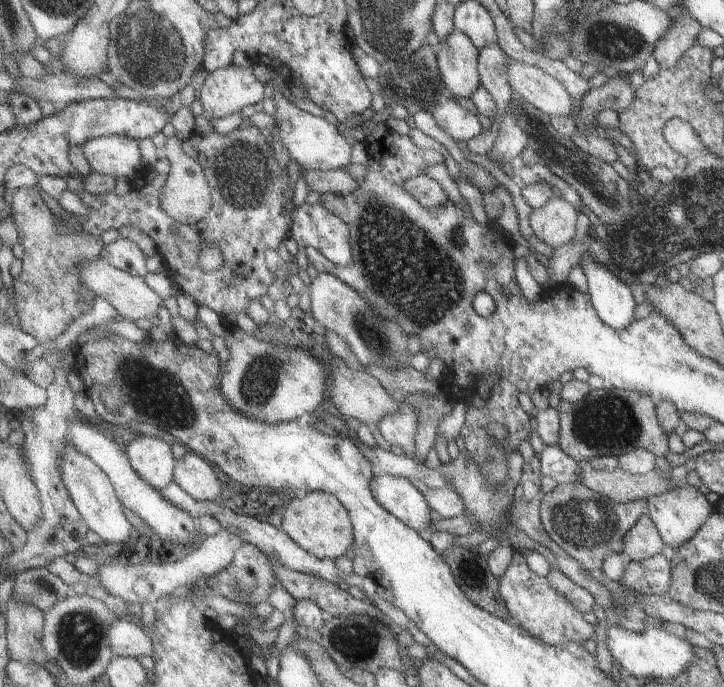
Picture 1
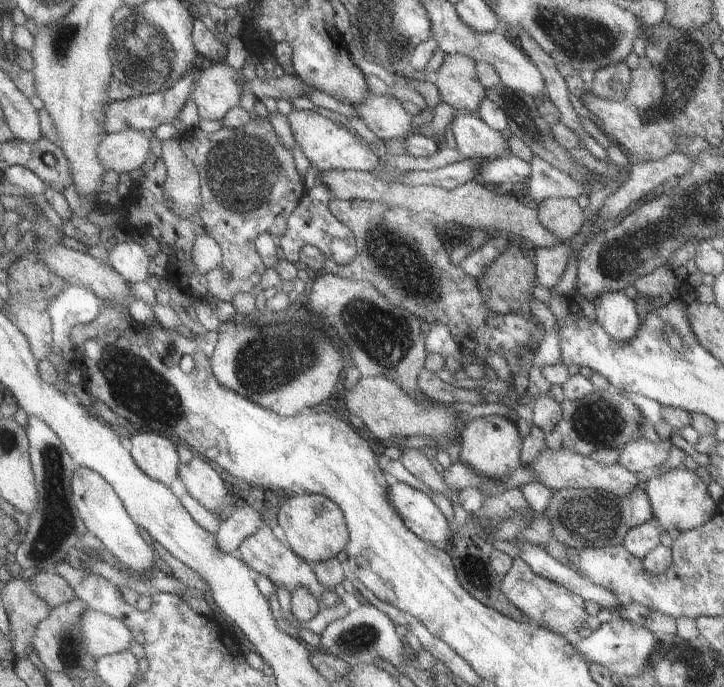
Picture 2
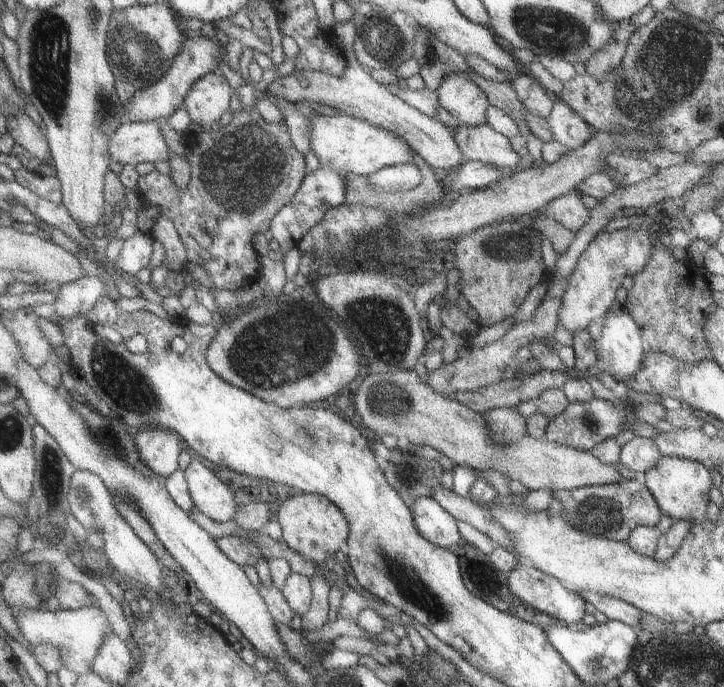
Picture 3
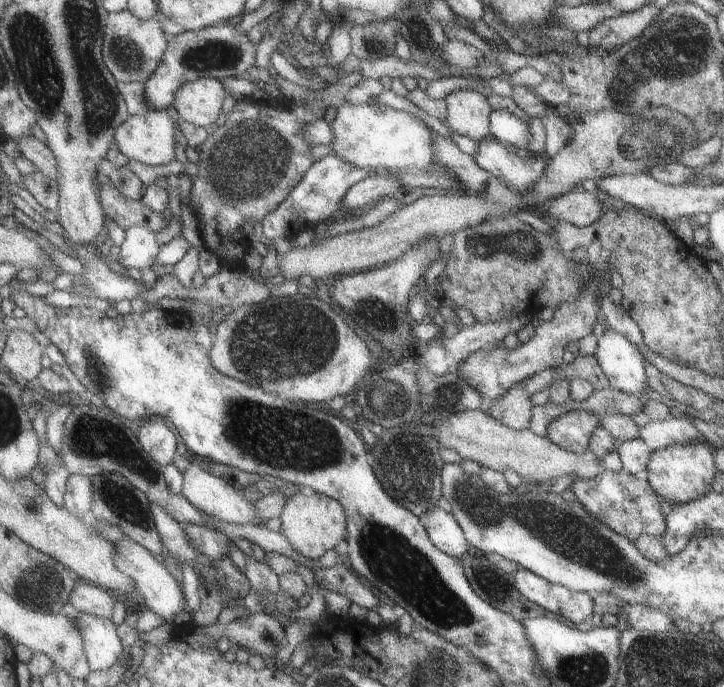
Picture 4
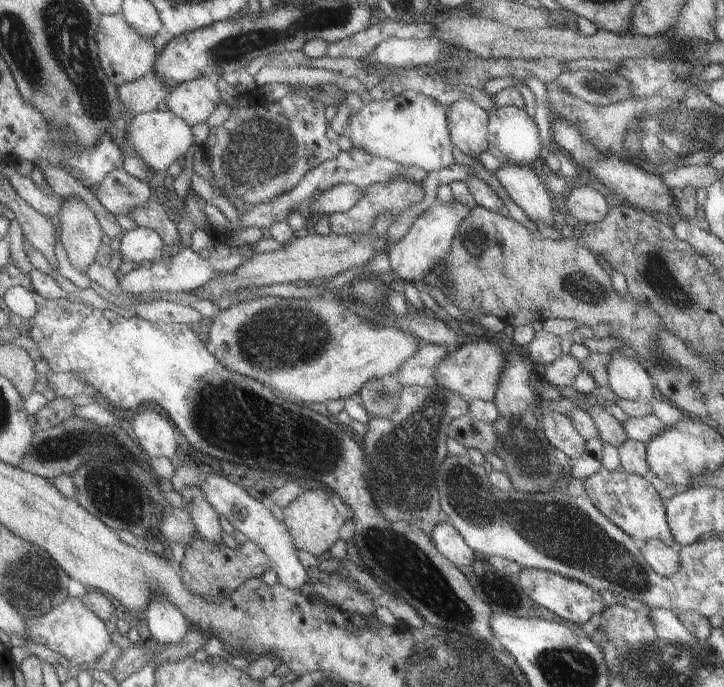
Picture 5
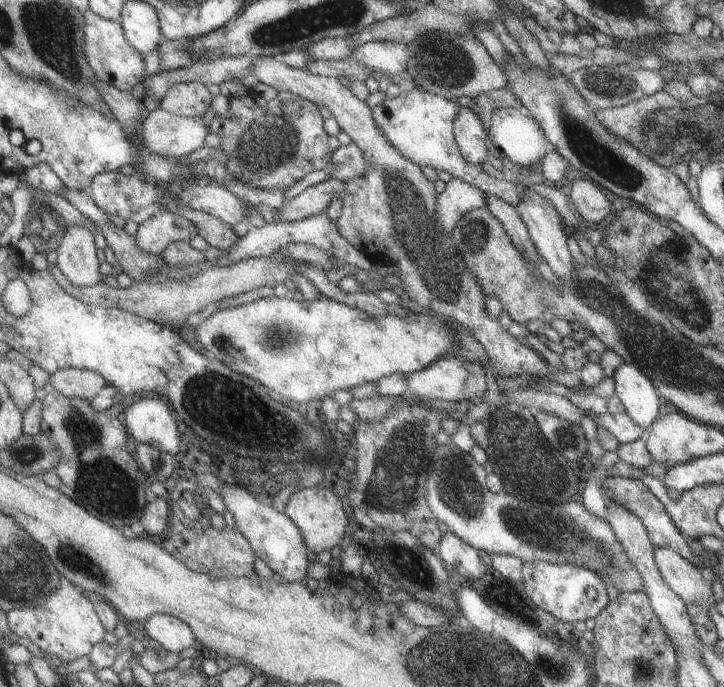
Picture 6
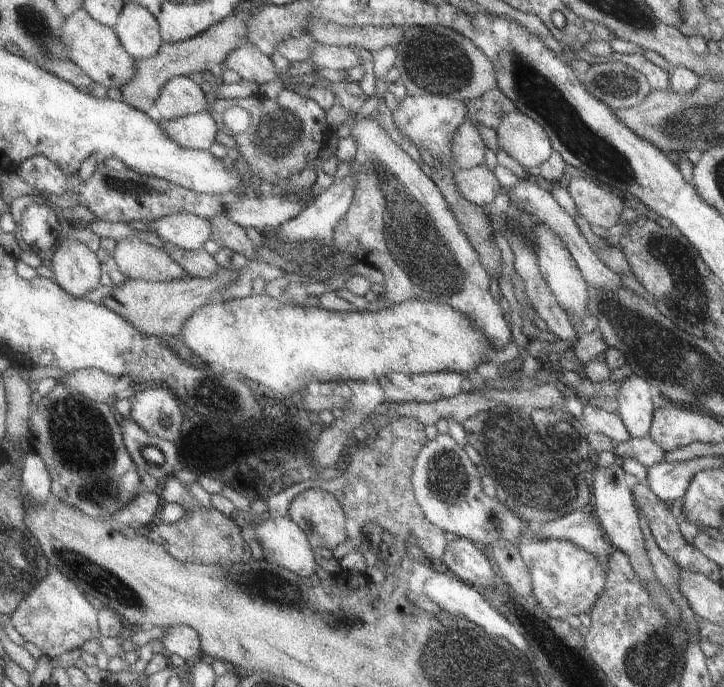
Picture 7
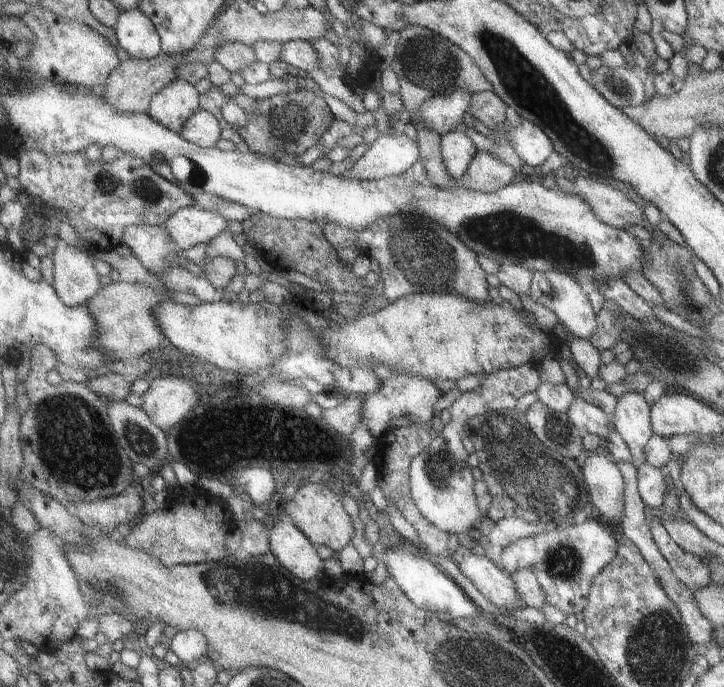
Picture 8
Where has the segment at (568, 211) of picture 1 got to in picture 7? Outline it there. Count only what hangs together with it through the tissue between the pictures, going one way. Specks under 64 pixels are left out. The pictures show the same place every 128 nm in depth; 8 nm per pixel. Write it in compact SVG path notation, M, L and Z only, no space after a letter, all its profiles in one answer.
M586 177L571 178L565 192L569 193L577 213L591 227L614 226L624 209L620 194Z

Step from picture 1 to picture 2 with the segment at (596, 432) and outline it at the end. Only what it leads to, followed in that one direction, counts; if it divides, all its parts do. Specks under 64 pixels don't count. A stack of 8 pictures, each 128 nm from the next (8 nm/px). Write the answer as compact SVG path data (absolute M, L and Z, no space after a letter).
M594 390L583 398L560 403L560 417L557 424L544 436L544 446L551 450L566 449L582 455L610 448L619 450L627 441L641 437L639 423L642 413L627 393L609 393L608 390Z

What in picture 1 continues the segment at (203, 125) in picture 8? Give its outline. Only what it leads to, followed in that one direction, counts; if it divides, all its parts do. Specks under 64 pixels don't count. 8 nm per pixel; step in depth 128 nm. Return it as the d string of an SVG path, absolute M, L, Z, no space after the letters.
M127 135L94 138L82 150L91 170L104 175L130 178L142 167L140 141Z

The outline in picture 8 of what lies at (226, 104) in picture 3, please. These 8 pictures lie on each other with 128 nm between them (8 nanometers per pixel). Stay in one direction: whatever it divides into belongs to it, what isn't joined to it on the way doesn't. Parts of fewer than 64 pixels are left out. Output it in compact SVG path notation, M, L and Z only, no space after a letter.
M176 79L153 98L148 114L161 126L180 134L185 122L201 110L201 96L191 82Z

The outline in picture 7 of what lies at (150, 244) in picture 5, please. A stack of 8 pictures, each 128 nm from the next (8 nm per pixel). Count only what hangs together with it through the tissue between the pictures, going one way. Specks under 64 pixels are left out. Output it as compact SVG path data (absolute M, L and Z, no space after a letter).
M177 212L165 216L165 218L157 220L157 222L151 222L148 226L150 232L155 233L164 244L173 244L177 248L183 248L183 250L203 249L203 246L210 240L211 234L213 234L210 218L204 218L189 212Z

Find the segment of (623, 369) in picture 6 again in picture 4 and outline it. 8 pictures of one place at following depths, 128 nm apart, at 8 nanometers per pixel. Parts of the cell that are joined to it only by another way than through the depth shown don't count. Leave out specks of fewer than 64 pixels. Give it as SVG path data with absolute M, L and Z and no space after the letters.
M613 329L605 332L596 340L595 360L608 387L629 396L641 397L647 388L644 360L638 348L625 336Z

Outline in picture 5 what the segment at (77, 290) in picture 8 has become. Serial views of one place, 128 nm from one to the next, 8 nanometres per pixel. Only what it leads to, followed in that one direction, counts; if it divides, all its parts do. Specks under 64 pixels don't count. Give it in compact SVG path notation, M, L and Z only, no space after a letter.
M69 198L58 217L62 226L60 242L69 262L75 270L85 273L91 264L95 264L99 246L107 241L97 214L79 198Z

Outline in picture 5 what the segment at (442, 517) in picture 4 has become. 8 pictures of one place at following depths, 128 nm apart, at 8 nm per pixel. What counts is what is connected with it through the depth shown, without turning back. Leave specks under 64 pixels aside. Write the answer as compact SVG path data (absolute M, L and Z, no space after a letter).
M439 521L431 530L429 538L437 553L457 569L467 566L474 558L474 553L465 545L457 530L449 522Z

